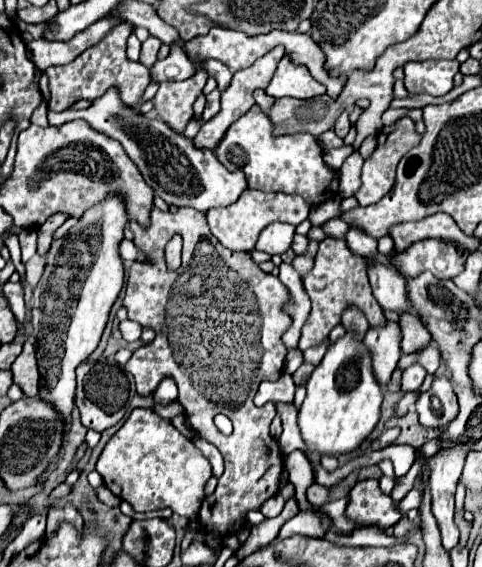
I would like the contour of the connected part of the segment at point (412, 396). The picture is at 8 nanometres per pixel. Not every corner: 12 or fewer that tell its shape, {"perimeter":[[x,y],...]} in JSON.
{"perimeter":[[418,391],[400,399],[396,415],[404,415],[418,399]]}

